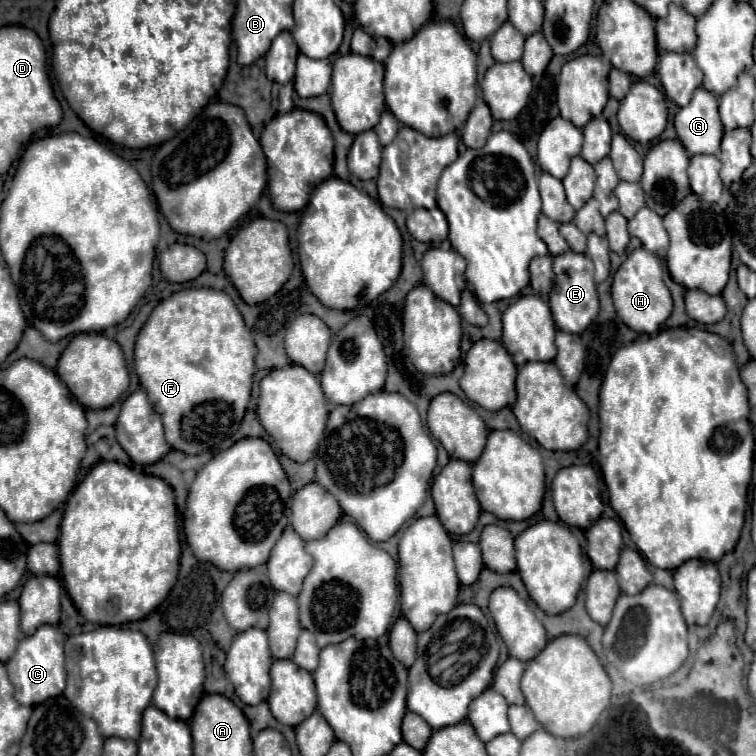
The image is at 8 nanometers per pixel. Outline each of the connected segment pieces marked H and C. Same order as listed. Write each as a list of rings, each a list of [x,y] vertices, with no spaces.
[[[646,248],[634,250],[614,274],[612,282],[612,300],[618,316],[626,326],[636,332],[656,334],[666,318],[672,314],[672,296],[662,280],[662,264],[656,254]]]
[[[42,626],[32,636],[20,640],[16,654],[6,662],[10,682],[16,686],[16,700],[24,706],[36,706],[48,698],[56,698],[66,686],[64,668],[64,640],[54,626]]]

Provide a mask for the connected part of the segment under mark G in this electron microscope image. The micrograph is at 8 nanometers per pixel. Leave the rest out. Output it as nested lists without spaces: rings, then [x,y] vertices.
[[[696,88],[690,104],[678,110],[674,128],[690,156],[716,154],[724,134],[716,96],[704,88]]]

